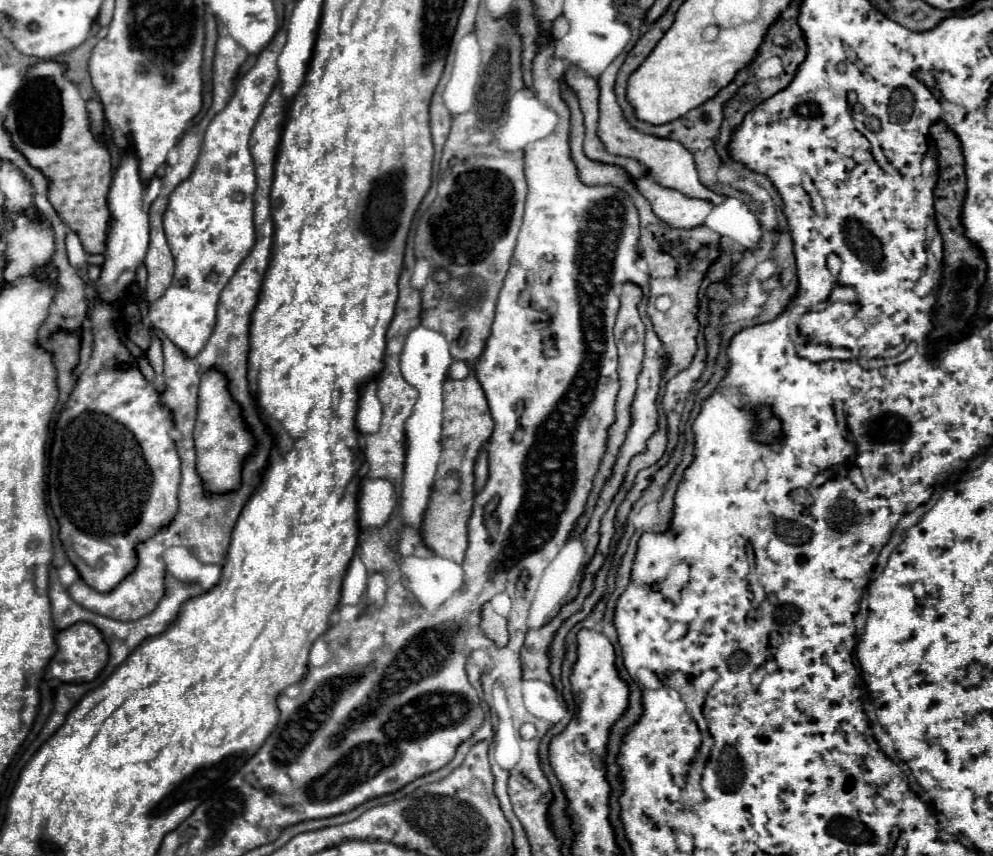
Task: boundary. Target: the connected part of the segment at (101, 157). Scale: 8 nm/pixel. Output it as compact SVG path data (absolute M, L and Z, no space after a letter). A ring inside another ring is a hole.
M57 60L31 64L19 94L5 112L3 128L9 132L13 148L19 150L33 168L45 174L49 182L49 202L57 210L59 218L77 232L83 250L87 254L103 254L111 224L107 204L113 180L111 154L93 138L85 100L65 72L67 64Z

